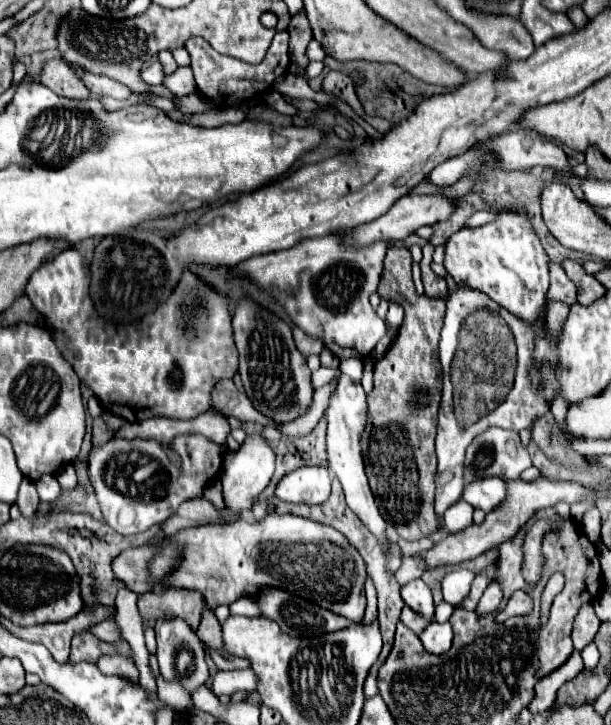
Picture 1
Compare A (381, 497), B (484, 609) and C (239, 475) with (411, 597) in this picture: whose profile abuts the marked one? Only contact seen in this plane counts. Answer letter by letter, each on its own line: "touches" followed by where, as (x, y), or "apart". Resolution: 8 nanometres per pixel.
A: apart
B: apart
C: apart

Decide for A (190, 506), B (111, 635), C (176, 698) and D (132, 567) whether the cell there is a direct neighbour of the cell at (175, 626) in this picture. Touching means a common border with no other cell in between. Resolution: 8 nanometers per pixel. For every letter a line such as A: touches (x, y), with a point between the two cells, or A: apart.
A: apart
B: apart
C: touches (177, 681)
D: apart

